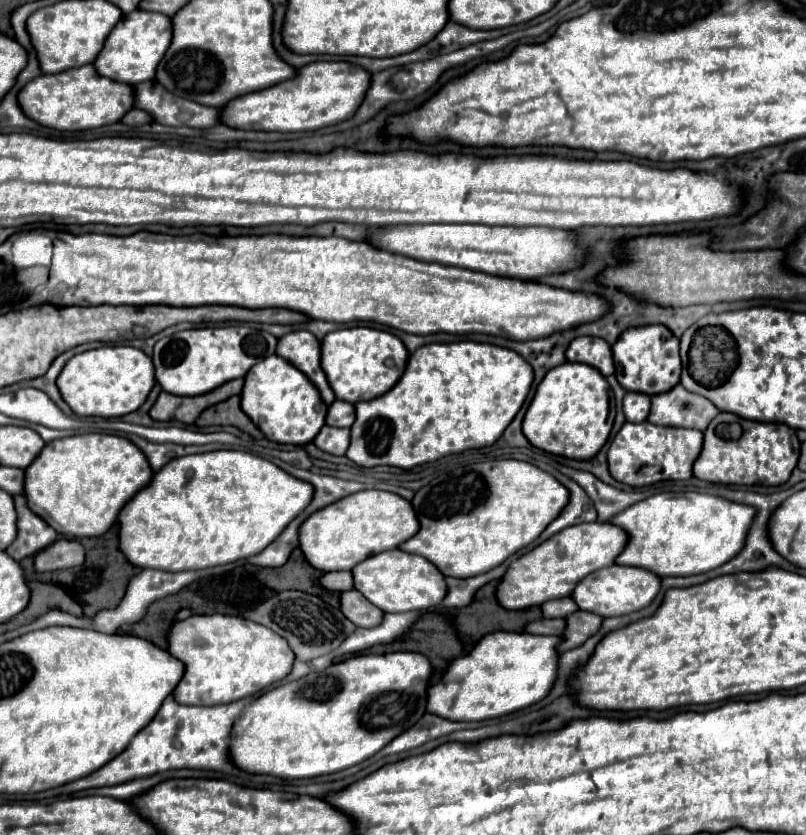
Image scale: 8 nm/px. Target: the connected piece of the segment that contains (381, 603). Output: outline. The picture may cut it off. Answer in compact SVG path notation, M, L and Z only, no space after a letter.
M400 549L384 551L378 555L372 555L358 563L358 567L352 569L356 589L376 607L380 607L384 613L404 613L404 611L424 611L430 607L436 607L444 601L446 595L446 579L436 569L434 563L428 563L428 559L412 553L404 553Z

